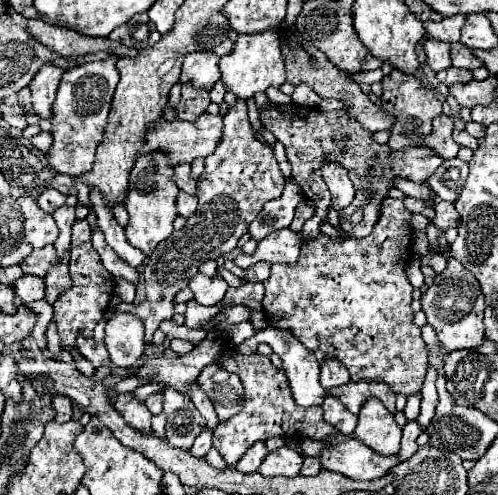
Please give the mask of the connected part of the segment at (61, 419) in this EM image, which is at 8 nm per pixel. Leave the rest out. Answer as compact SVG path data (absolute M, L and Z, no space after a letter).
M55 395L53 397L53 407L57 411L55 415L55 421L57 423L67 423L71 419L71 413L73 413L73 401L65 395Z

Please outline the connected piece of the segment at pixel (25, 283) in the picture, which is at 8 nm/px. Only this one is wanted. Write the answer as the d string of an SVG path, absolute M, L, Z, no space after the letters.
M23 275L13 283L13 289L17 293L17 297L21 297L23 303L33 303L45 297L45 283L43 279L35 277L35 275Z

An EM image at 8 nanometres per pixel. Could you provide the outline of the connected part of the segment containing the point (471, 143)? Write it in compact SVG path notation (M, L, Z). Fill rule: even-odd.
M455 129L455 131L453 131L453 139L455 139L461 147L477 149L477 139L475 139L475 137L471 137L467 131L459 131L459 129Z

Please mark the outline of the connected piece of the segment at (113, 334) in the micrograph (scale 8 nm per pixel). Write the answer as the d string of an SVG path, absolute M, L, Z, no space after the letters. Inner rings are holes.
M115 313L105 327L105 347L111 363L121 369L135 367L137 359L145 351L143 321L131 313Z

